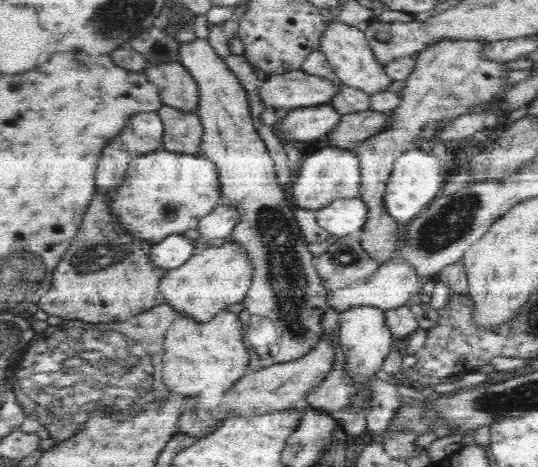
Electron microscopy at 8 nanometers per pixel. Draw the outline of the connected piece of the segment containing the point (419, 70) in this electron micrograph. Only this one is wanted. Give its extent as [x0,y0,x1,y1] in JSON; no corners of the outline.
[351,40,507,270]

